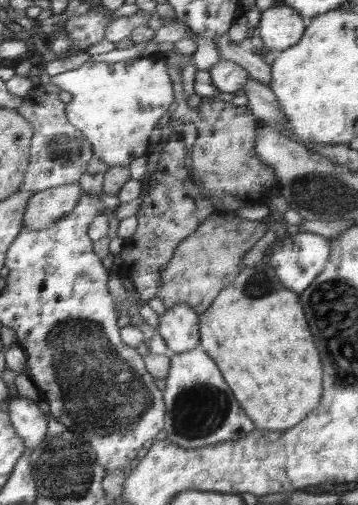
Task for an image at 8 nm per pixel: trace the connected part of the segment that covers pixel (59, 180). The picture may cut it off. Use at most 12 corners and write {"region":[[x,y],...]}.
{"region":[[40,85],[18,107],[35,126],[22,188],[79,183],[96,155],[69,120],[63,89]]}

